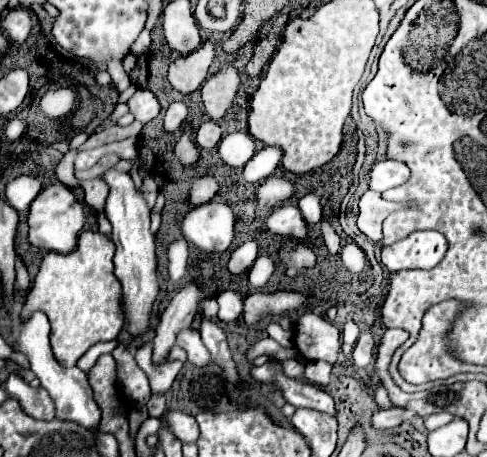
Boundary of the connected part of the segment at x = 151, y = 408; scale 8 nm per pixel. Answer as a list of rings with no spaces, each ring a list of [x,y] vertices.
[[[153,393],[147,403],[147,411],[149,411],[149,417],[159,417],[165,411],[165,395]]]

